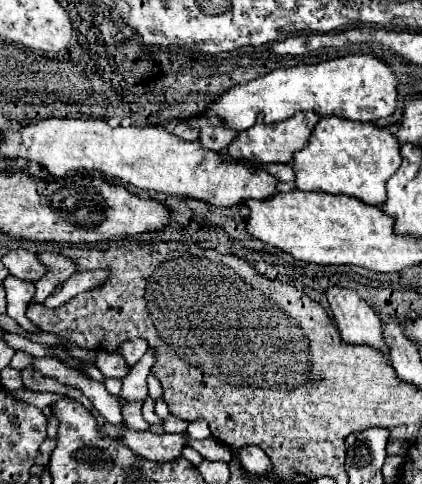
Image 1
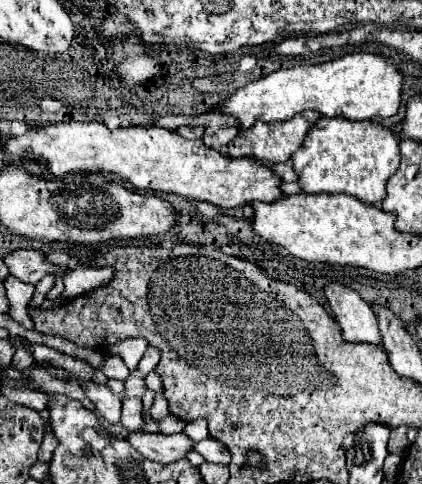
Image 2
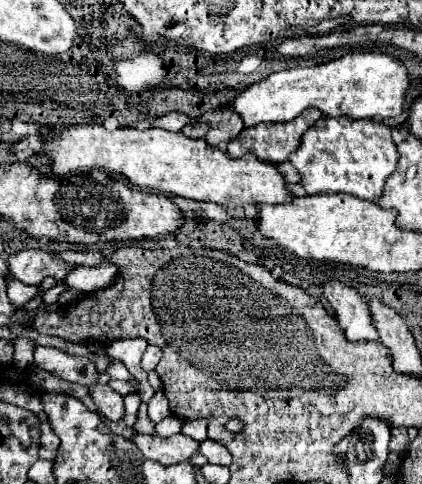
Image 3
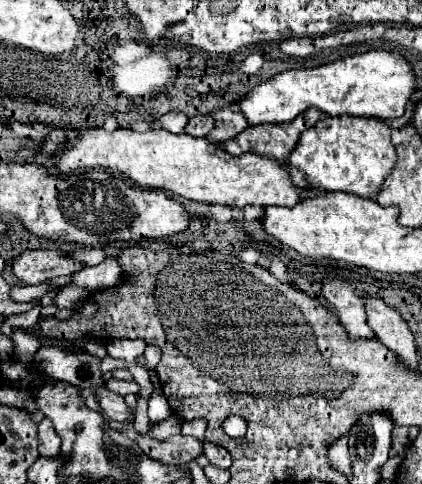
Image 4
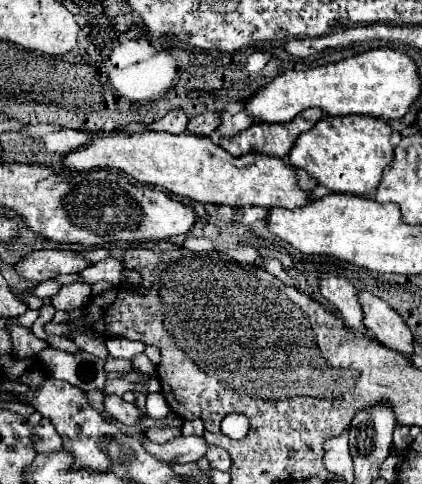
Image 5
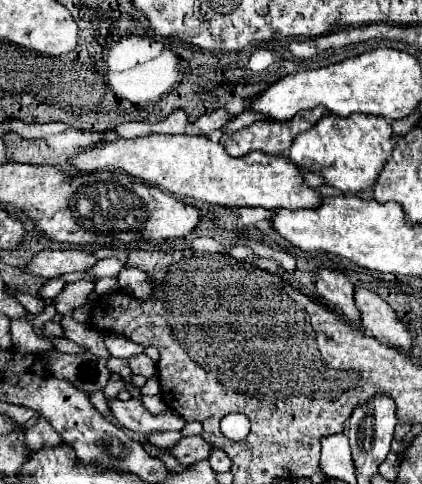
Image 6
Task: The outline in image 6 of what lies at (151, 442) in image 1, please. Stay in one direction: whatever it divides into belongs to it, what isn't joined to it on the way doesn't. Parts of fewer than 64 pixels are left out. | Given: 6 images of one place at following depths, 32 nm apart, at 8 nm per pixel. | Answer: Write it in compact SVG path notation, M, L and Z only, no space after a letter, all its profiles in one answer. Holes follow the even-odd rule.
M190 436L190 438L182 438L178 446L170 448L170 454L176 456L182 466L192 466L200 460L206 460L212 448L214 448L212 442L206 442L202 436Z

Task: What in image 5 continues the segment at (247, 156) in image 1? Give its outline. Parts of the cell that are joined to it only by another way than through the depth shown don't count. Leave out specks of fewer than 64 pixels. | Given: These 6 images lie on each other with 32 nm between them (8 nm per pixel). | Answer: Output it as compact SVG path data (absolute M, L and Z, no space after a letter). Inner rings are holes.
M310 108L300 112L294 120L286 124L256 122L230 138L220 138L220 146L232 156L260 152L276 158L286 158L292 148L292 142L296 142L300 132L310 130L322 118L322 114L324 114L322 108Z

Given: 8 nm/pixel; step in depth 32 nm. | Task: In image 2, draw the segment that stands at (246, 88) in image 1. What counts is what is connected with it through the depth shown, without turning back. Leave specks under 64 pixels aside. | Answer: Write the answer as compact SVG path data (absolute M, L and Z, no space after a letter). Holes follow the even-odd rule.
M348 54L342 58L336 58L332 62L316 64L316 66L296 66L288 70L278 70L268 74L266 78L260 78L244 88L240 88L234 96L226 98L226 102L220 106L220 112L232 114L240 120L240 130L254 126L260 122L286 122L300 114L302 110L318 110L322 116L344 116L348 120L380 120L394 116L402 102L402 88L404 88L404 76L396 64L392 64L386 56L378 54Z

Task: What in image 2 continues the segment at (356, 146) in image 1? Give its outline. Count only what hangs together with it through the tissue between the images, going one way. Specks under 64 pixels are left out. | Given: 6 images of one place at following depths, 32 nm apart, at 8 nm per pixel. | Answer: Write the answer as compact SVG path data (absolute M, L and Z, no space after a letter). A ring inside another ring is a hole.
M320 118L306 134L304 144L292 154L292 164L300 176L298 184L306 194L350 194L364 202L376 204L384 198L386 180L396 172L400 164L398 142L392 130L364 120L352 122L346 118Z

